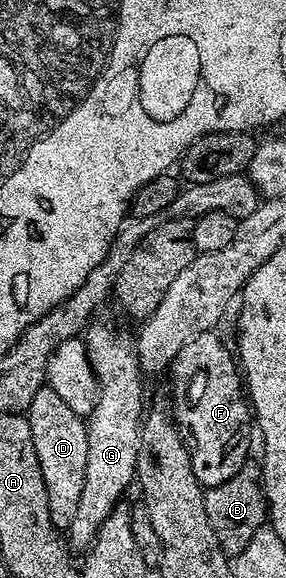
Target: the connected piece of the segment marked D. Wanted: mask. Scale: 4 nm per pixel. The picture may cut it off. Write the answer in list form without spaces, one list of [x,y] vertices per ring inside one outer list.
[[[48,387],[35,391],[27,410],[31,439],[35,439],[35,455],[39,455],[39,467],[43,471],[43,483],[47,487],[47,507],[51,523],[58,530],[68,530],[75,510],[79,508],[79,495],[83,495],[83,475],[87,475],[87,425],[63,398]]]

